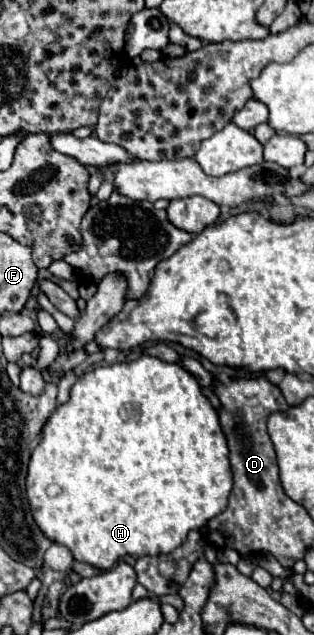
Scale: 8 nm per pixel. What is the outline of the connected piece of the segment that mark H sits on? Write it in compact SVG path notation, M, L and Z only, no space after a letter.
M145 355L131 363L97 367L95 371L89 371L77 379L77 383L71 387L69 401L59 405L45 421L41 429L41 441L31 453L29 471L27 471L27 499L31 505L33 519L39 525L39 529L45 533L45 537L49 537L53 543L69 547L77 561L85 561L97 569L111 569L117 563L117 559L125 555L135 555L135 557L167 555L185 541L189 531L201 529L209 519L217 517L217 513L223 513L227 505L227 497L233 487L233 475L231 475L227 455L229 455L227 441L221 433L217 411L201 393L197 379L177 363L163 363L155 357Z

